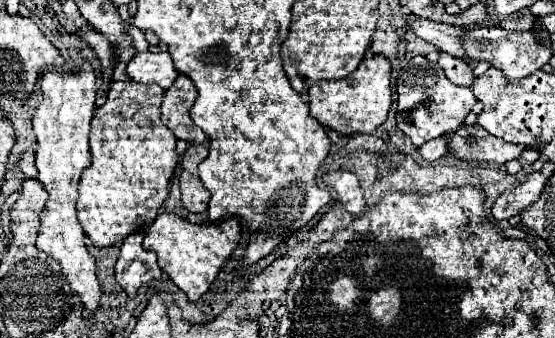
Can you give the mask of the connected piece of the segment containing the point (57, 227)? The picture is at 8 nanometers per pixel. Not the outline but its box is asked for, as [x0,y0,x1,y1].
[32,64,102,316]

